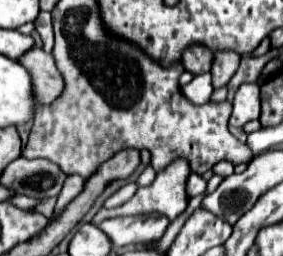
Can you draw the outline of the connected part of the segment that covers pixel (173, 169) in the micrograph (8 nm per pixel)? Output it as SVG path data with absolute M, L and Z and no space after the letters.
M178 158L178 160L170 162L164 170L160 170L150 186L138 186L136 194L128 202L124 202L122 206L112 208L112 210L102 210L100 218L104 220L104 218L114 218L114 216L142 216L142 214L156 212L156 214L166 216L172 222L188 206L188 196L186 196L186 180L188 180L188 176L190 176L188 160L186 158Z

